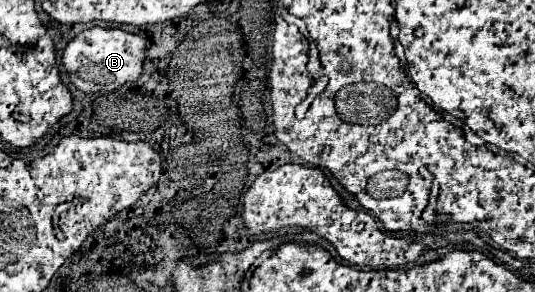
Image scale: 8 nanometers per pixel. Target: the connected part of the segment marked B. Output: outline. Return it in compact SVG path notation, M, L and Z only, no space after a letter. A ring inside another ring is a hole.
M92 27L76 35L62 51L62 65L70 77L70 83L84 93L110 93L116 87L136 81L144 63L144 39L114 27ZM80 47L82 55L76 55Z

